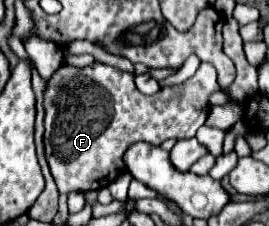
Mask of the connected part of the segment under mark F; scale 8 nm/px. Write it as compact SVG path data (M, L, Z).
M63 62L45 88L45 156L59 192L87 192L109 186L117 174L125 172L123 156L135 142L159 146L167 138L195 136L207 120L209 96L219 90L223 88L217 82L217 70L207 62L201 62L189 80L161 86L153 96L137 90L131 72L103 62L85 68Z

